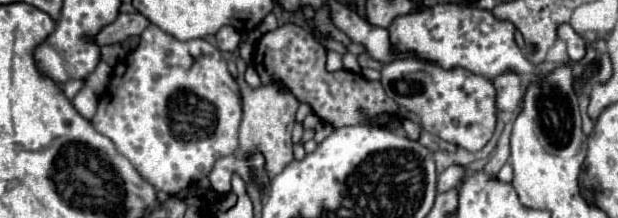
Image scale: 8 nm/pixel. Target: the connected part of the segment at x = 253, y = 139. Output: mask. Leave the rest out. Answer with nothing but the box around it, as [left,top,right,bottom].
[238,81,300,179]

